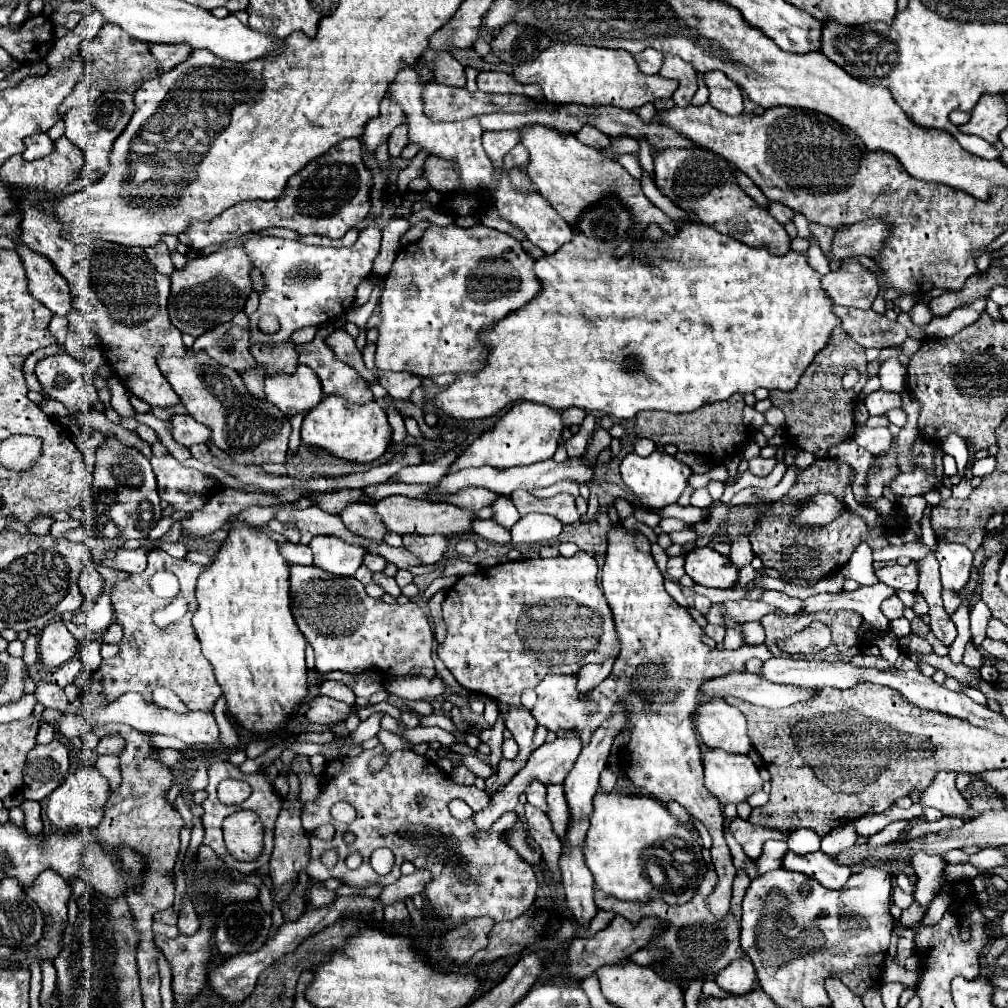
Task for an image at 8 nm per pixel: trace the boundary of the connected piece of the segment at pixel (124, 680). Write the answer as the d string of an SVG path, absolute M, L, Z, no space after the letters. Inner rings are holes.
M153 548L147 558L147 568L141 574L131 574L127 580L115 582L111 604L117 616L115 622L123 628L123 640L119 642L121 650L115 658L103 660L99 672L87 680L79 708L81 716L93 714L95 708L109 704L127 692L137 692L153 702L153 690L157 686L169 688L189 710L199 712L213 712L213 706L221 696L213 668L201 654L201 644L191 624L193 612L197 610L195 582L205 568L171 558L157 548Z

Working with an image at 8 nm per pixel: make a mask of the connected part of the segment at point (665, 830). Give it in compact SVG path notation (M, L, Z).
M601 788L595 794L593 812L589 816L589 830L583 840L583 856L595 878L595 886L609 896L635 902L649 902L655 898L663 898L667 904L689 902L697 890L697 882L707 872L701 850L703 846L697 832L671 816L669 810L663 808L663 804L655 798L631 796L619 790L603 792Z

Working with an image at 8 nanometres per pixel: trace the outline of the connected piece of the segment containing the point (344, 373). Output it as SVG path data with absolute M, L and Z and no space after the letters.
M321 326L309 344L301 344L297 348L299 352L299 364L305 364L317 372L321 378L325 394L343 396L349 404L367 404L373 400L373 392L361 376L349 368L345 362L337 360L333 350L325 344L325 338L329 336L329 328Z

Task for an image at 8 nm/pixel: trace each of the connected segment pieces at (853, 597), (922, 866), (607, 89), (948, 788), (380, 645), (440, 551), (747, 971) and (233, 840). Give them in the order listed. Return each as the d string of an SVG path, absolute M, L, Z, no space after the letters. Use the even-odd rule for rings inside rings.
M881 582L875 586L861 586L855 592L823 592L805 600L805 612L809 614L819 610L853 610L861 612L865 622L885 632L889 628L889 620L881 616L881 602L891 594L895 594L895 590Z
M919 852L911 864L919 878L914 899L923 908L928 908L945 882L957 882L965 878L973 880L979 876L979 870L971 864L945 864L939 856L929 856L925 852Z
M553 44L533 62L515 68L515 80L521 84L539 84L551 104L613 104L625 110L637 110L657 98L671 98L679 82L663 76L647 76L639 70L633 54L627 50L609 50L579 44Z
M939 772L929 788L921 792L921 806L940 810L944 816L969 816L967 800L955 788L955 772Z
M291 566L291 612L293 618L303 632L305 640L315 650L315 668L321 674L341 670L349 674L361 674L365 670L379 670L389 678L397 676L425 676L433 680L437 676L433 658L431 658L431 644L433 632L429 620L421 606L415 602L407 604L385 604L381 598L367 596L363 584L353 576L333 576L317 566Z
M405 534L403 536L403 546L407 550L411 550L413 554L417 554L423 564L437 564L447 552L449 538L441 536L441 534L431 534L431 536Z
M737 958L715 976L715 982L731 994L747 994L755 984L755 968L749 958Z
M235 812L223 822L227 850L237 860L255 860L263 848L263 826L255 812Z

